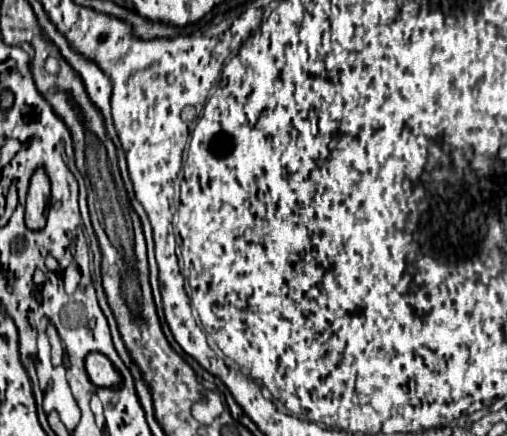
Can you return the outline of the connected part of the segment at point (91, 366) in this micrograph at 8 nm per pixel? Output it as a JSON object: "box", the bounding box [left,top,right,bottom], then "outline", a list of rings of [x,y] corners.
{"box":[86,353,120,387],"outline":[[[90,353],[86,357],[86,371],[96,387],[114,387],[120,383],[120,373],[102,353]]]}

